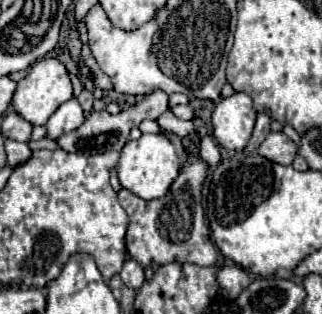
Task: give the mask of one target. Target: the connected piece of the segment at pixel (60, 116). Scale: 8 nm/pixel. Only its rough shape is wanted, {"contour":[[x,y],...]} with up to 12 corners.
{"contour":[[72,97],[46,123],[48,137],[70,133],[84,123],[82,107]]}

